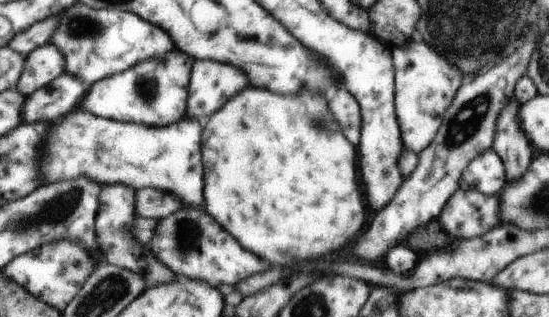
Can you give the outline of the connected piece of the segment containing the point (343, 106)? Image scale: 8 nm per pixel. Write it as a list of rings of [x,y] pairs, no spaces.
[[[345,88],[335,90],[329,99],[330,111],[339,123],[339,129],[357,148],[360,141],[362,116],[357,99]]]

